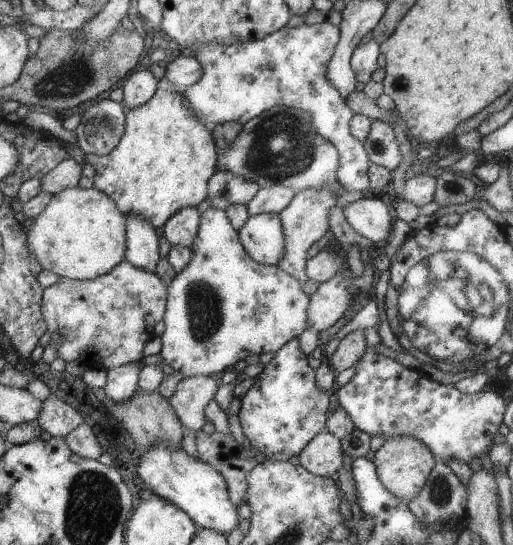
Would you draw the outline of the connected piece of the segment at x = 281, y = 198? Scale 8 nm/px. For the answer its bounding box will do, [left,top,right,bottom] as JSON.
[247,185,297,215]

